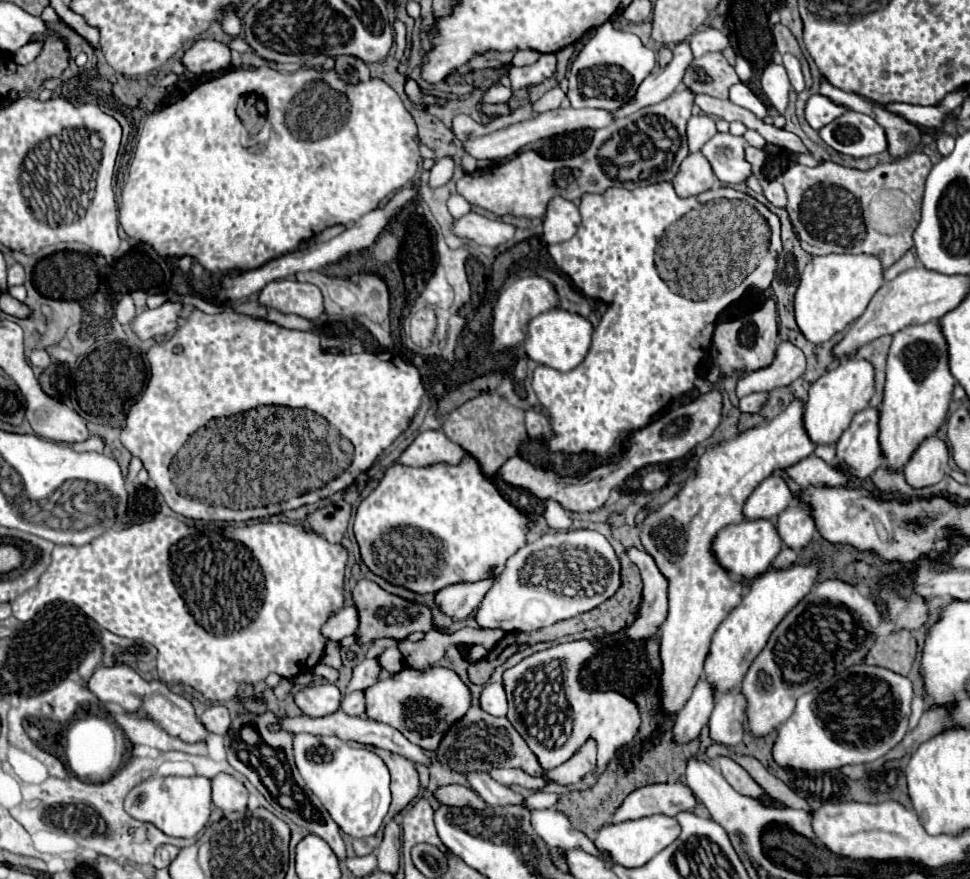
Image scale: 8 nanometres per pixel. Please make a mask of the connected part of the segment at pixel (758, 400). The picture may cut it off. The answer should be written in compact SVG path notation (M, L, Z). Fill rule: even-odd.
M751 393L739 401L739 411L741 413L755 413L761 409L765 399L767 399L767 393Z

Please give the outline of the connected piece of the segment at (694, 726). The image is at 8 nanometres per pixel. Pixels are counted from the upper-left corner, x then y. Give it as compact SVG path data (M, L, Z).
M701 677L699 683L695 685L691 699L685 703L685 707L675 717L675 743L677 745L685 745L699 737L701 729L709 721L713 705L715 705L713 689L705 681L705 677Z

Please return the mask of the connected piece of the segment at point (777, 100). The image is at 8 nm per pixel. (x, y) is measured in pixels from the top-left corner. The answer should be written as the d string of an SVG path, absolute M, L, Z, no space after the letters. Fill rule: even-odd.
M769 63L763 71L761 87L763 87L765 95L769 97L769 101L773 103L773 107L783 115L787 109L787 103L789 103L789 89L791 89L785 67L779 63Z

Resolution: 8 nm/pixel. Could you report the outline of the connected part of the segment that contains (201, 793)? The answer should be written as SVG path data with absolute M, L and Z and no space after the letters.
M151 777L125 797L125 809L137 821L153 823L171 837L195 837L211 813L211 781L207 777Z

